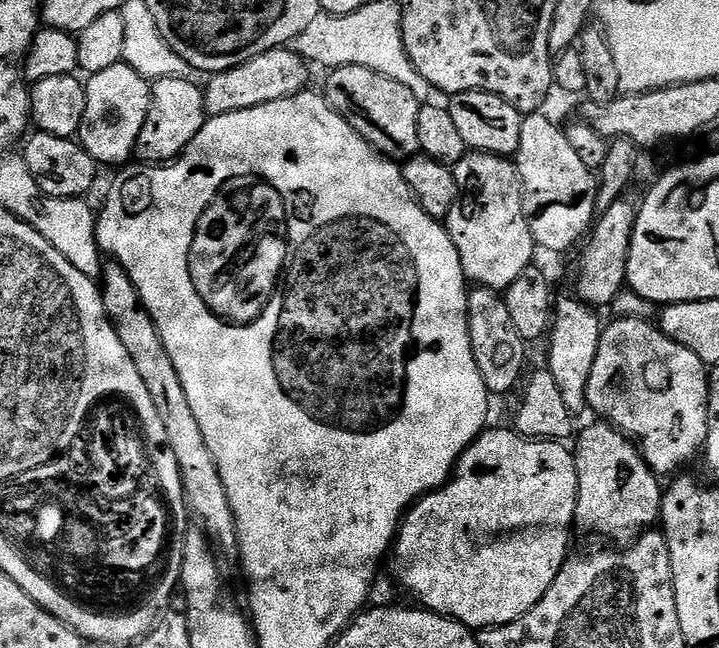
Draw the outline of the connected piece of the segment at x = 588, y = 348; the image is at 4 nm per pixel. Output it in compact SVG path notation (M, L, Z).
M571 299L555 301L550 335L546 340L546 344L549 344L546 370L554 374L554 382L558 382L558 391L569 410L574 414L580 414L580 411L588 408L590 370L598 354L602 323L600 324L599 318L596 317L599 315L583 300Z

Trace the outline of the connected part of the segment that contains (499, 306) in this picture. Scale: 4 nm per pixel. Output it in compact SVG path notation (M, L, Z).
M479 286L469 291L468 329L470 330L470 346L474 350L474 362L478 366L478 374L482 374L482 382L493 397L506 395L516 383L516 387L521 383L525 375L526 341L514 327L510 310L506 310L506 302L501 293Z

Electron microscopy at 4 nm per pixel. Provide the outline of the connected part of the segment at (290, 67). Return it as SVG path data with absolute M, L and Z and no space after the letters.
M285 46L266 50L266 54L258 54L258 58L250 58L250 62L242 62L242 66L234 66L225 72L217 72L207 77L208 84L203 85L204 110L209 117L250 110L254 106L262 106L266 102L278 102L305 91L308 84L309 61L299 52Z

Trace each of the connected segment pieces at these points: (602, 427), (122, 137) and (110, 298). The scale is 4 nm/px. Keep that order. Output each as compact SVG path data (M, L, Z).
M595 422L580 437L577 435L575 437L576 444L574 443L574 455L576 457L576 469L578 470L578 498L576 499L576 519L575 523L580 524L588 532L593 532L596 536L605 536L608 540L613 540L613 545L624 546L629 542L636 539L637 536L641 535L642 530L648 530L653 527L659 521L660 518L660 503L664 497L662 491L662 484L659 484L657 473L653 472L651 468L648 467L648 463L644 461L643 456L640 455L640 449L636 447L633 441L629 440L624 433L619 432L617 428L613 428L611 424L607 422Z
M121 62L109 66L107 70L91 73L84 89L86 114L82 118L78 143L86 150L86 154L90 154L90 158L96 160L97 165L127 165L136 151L138 134L142 134L142 126L146 126L146 114L150 114L152 84L145 76L138 74L138 70Z
M108 262L102 268L99 290L106 314L118 334L118 342L122 342L126 354L130 354L130 362L134 362L134 367L138 369L138 374L150 393L150 399L154 402L154 410L158 410L158 418L162 418L162 427L166 429L166 442L170 450L174 450L174 458L178 458L187 511L194 520L196 515L197 522L201 524L197 525L217 549L235 549L236 519L230 510L230 498L226 498L226 486L222 486L222 478L218 474L214 456L206 446L206 438L202 438L198 418L194 418L194 410L190 410L190 402L186 402L182 378L178 378L178 370L174 370L174 362L170 362L166 346L162 346L162 338L141 302L134 282L130 282L122 265Z

